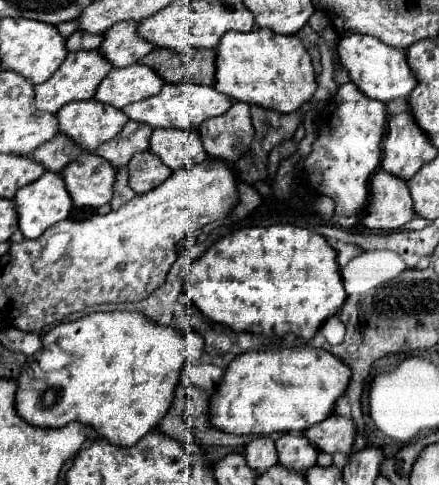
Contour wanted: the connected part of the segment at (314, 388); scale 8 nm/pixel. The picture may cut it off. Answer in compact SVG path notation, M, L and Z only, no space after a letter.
M285 348L275 352L245 352L235 358L221 382L217 392L211 396L211 424L231 434L271 434L271 432L303 432L313 424L329 418L335 412L335 402L345 394L351 378L351 368L335 354L313 348Z

